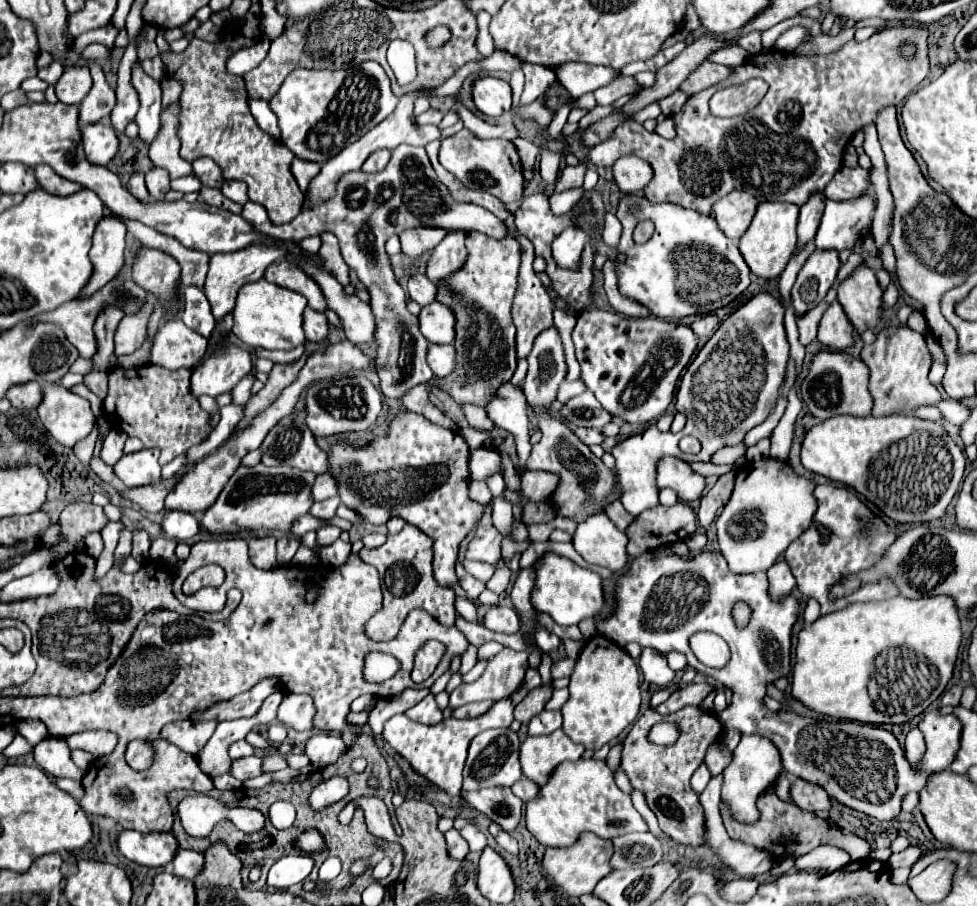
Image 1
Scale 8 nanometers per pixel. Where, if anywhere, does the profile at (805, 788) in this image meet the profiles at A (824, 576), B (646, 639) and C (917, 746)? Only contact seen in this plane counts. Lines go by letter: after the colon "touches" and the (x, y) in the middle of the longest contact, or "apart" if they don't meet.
A: apart
B: touches (818, 785)
C: apart

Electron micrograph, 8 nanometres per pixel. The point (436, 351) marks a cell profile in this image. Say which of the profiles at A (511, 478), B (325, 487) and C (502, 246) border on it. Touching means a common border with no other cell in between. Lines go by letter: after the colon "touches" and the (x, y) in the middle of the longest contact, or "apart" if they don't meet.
A: apart
B: apart
C: touches (453, 367)

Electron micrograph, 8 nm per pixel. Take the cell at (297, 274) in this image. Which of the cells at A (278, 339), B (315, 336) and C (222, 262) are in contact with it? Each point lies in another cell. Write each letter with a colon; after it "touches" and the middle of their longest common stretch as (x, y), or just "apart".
A: touches (287, 289)
B: touches (315, 309)
C: touches (272, 263)

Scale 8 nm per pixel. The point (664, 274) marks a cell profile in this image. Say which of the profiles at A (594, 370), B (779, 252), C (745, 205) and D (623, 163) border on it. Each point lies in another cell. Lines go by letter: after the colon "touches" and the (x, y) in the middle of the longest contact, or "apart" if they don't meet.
A: touches (664, 318)
B: touches (744, 259)
C: touches (721, 229)
D: touches (632, 193)

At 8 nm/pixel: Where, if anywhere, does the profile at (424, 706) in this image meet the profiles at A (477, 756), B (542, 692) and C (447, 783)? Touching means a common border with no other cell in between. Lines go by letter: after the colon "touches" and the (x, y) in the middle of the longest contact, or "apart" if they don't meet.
A: apart
B: apart
C: touches (422, 722)

